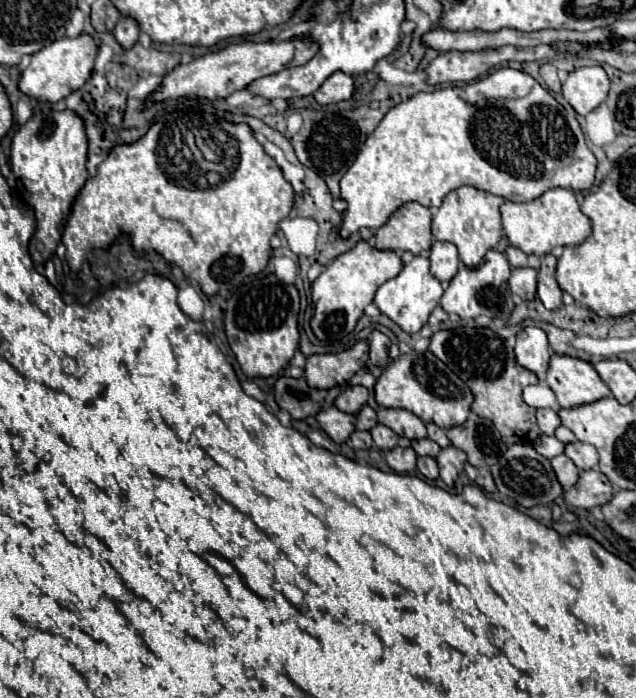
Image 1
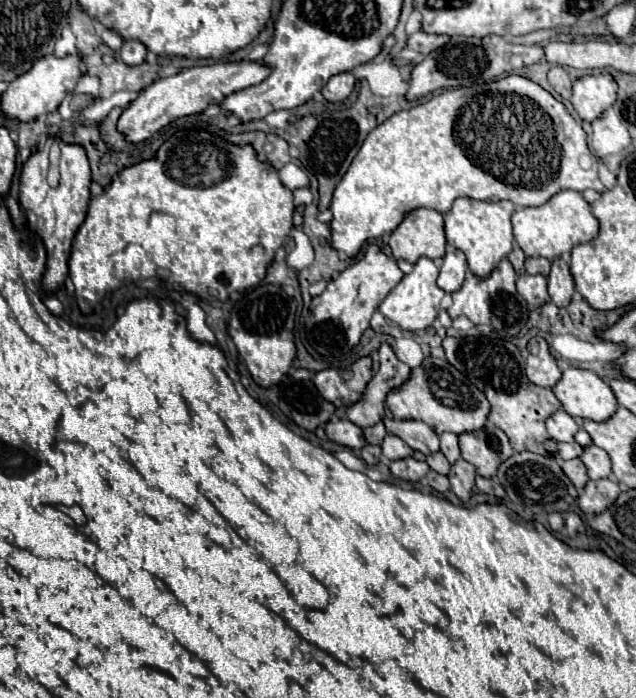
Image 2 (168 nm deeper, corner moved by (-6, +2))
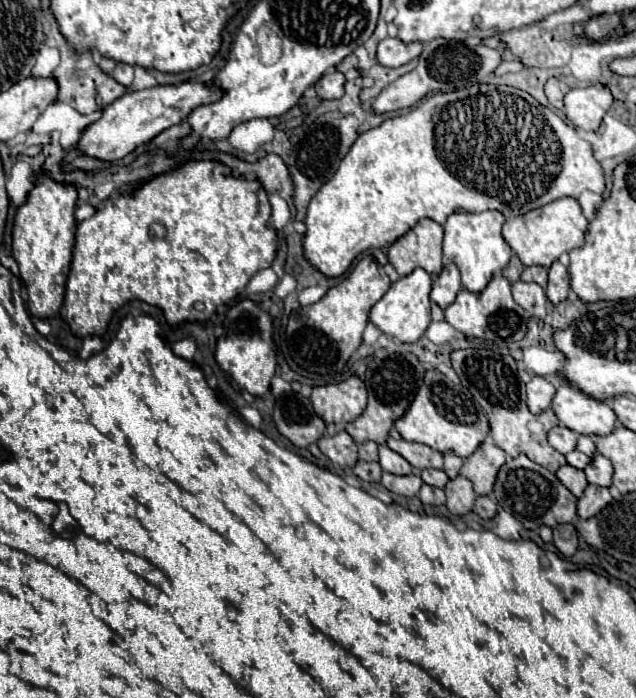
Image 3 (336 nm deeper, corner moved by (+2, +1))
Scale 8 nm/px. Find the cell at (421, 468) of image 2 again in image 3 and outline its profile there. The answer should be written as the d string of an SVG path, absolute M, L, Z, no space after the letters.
M382 472L382 486L386 486L394 494L410 498L410 496L418 494L418 490L422 486L422 478L414 476L414 474L398 476L398 474L390 474L390 472Z

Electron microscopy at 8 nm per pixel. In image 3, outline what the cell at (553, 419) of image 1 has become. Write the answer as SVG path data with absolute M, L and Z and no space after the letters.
M558 424L556 428L552 428L552 430L548 432L548 442L550 442L550 446L556 448L558 452L568 454L568 452L572 452L572 450L576 448L576 434L574 434L570 428Z

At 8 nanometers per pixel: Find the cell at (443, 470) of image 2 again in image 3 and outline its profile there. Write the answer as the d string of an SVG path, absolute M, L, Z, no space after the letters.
M428 468L428 470L422 470L422 480L426 484L432 484L432 486L438 486L438 488L444 488L446 482L448 482L448 476L444 470L436 470L436 468Z

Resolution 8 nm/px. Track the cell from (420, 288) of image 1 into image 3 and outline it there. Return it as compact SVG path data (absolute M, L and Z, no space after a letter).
M416 268L412 274L400 278L370 310L370 320L386 334L400 342L416 342L430 324L430 284L432 278L424 268Z

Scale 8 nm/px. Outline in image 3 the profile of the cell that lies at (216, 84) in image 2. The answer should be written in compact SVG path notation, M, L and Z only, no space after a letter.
M204 82L162 84L162 86L154 86L154 88L146 88L146 90L132 90L104 108L104 116L100 120L92 122L84 130L78 146L88 156L94 156L94 158L100 158L106 162L120 160L126 154L134 152L138 146L156 138L162 130L186 120L194 108L198 108L202 104L218 102L222 96L224 96L222 88L218 88L214 84L204 84Z

